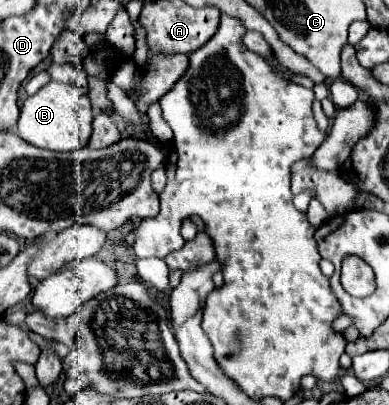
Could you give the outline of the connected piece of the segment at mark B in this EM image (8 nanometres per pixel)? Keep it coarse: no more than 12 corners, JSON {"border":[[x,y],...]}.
{"border":[[51,81],[25,99],[21,139],[71,153],[87,145],[93,111],[73,85]]}

